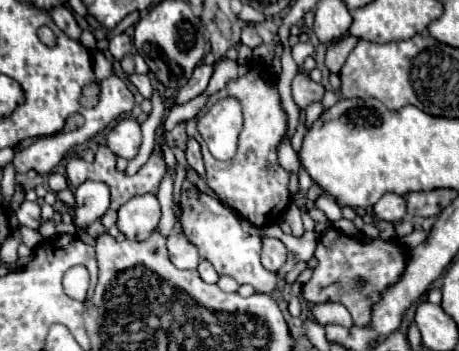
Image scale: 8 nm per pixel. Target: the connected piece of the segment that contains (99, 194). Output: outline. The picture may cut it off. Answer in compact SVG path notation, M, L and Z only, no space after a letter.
M83 182L75 190L75 214L71 224L60 222L55 224L57 235L75 235L78 229L89 228L95 220L99 220L109 208L109 188L103 182Z

